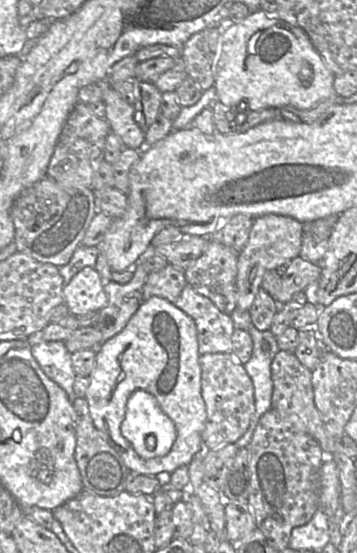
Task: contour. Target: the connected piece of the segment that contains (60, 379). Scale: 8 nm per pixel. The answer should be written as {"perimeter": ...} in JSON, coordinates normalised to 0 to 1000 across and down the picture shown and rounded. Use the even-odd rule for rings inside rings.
{"perimeter":[[[90,615],[87,635],[120,673],[188,711],[193,722],[216,720],[204,705],[213,675],[202,640],[179,617]]]}

